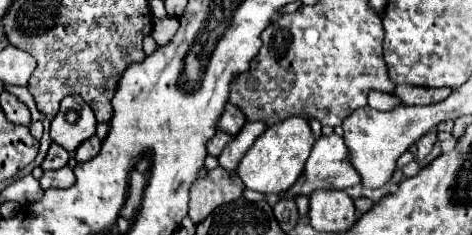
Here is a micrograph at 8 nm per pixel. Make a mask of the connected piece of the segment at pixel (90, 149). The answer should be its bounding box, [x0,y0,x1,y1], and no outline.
[73,135,101,163]

